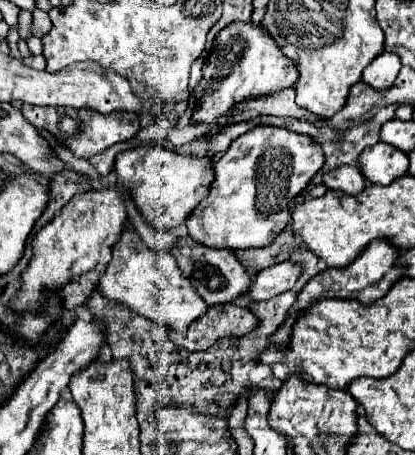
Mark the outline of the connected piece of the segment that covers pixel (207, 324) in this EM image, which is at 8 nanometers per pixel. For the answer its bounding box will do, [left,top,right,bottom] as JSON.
[169,303,257,351]

